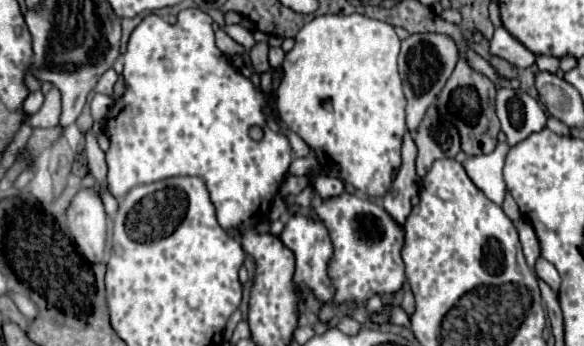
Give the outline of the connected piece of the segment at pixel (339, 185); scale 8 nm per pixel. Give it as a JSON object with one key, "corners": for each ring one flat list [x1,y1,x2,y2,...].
{"corners":[[315,176,313,178,313,188,321,198,331,198,337,194,345,192,345,184,341,178,331,178,331,176]]}

